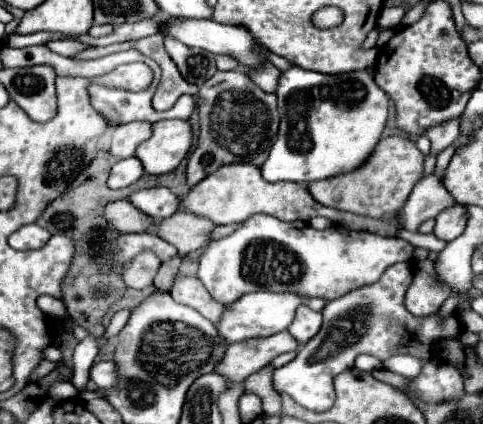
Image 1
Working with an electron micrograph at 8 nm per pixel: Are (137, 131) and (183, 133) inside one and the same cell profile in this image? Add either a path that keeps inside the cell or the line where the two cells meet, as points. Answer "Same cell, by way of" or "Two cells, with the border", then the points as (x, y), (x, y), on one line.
Two cells, with the border (135, 155), (136, 148), (138, 148), (138, 146), (142, 142), (144, 142), (144, 140), (148, 140), (148, 138), (152, 136), (153, 123)

